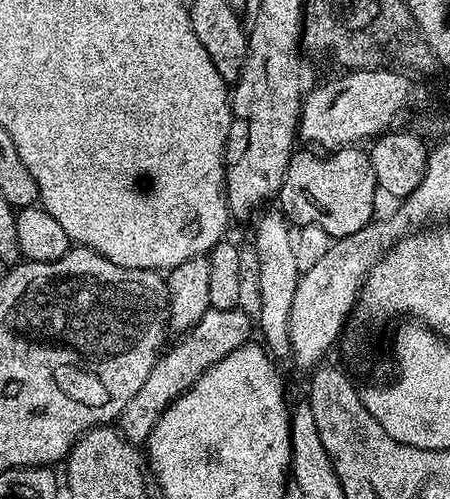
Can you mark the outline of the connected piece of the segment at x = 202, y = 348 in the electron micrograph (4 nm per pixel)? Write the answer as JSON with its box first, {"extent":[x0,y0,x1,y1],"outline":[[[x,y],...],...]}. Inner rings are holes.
{"extent":[117,308,253,444],"outline":[[[243,308],[234,310],[212,310],[205,312],[201,320],[192,326],[190,330],[182,335],[183,338],[172,350],[166,349],[160,353],[159,359],[153,364],[153,372],[149,372],[145,384],[141,384],[141,389],[125,404],[125,408],[120,412],[117,419],[117,429],[127,442],[136,444],[146,443],[148,436],[153,432],[157,420],[169,409],[178,398],[198,380],[208,368],[217,364],[229,352],[237,348],[248,345],[252,330],[253,318],[243,311]]]}

